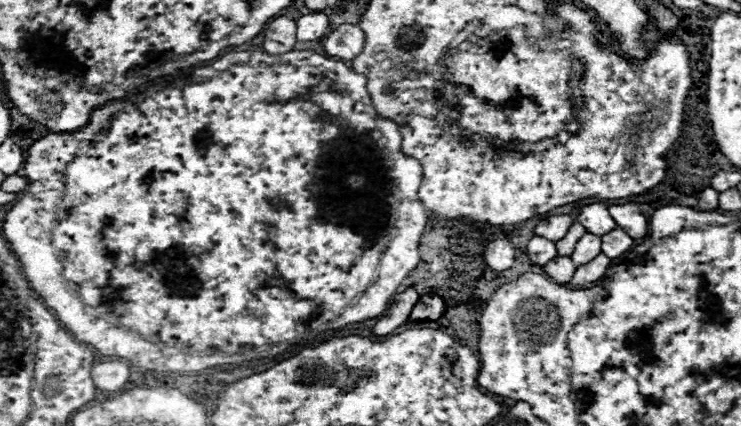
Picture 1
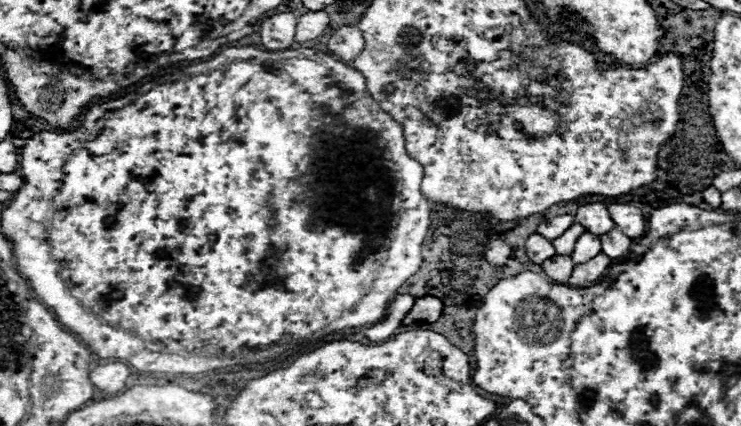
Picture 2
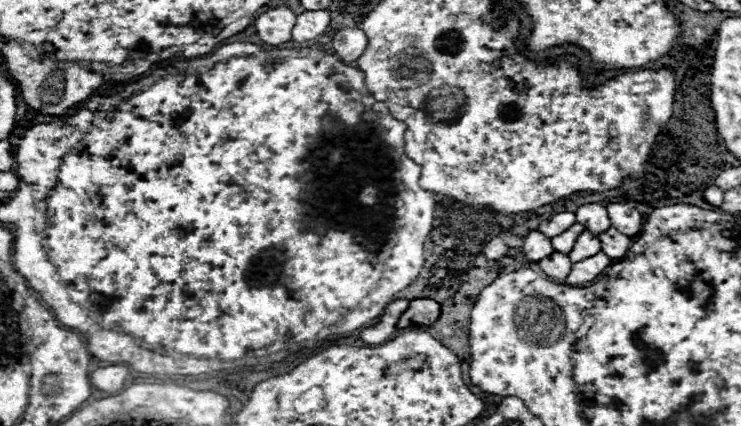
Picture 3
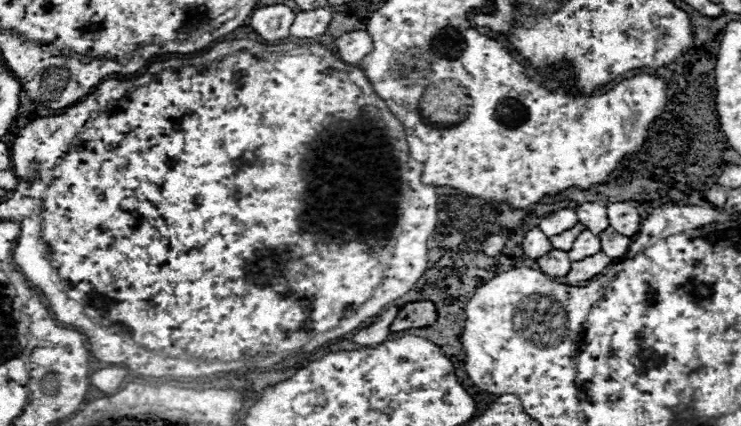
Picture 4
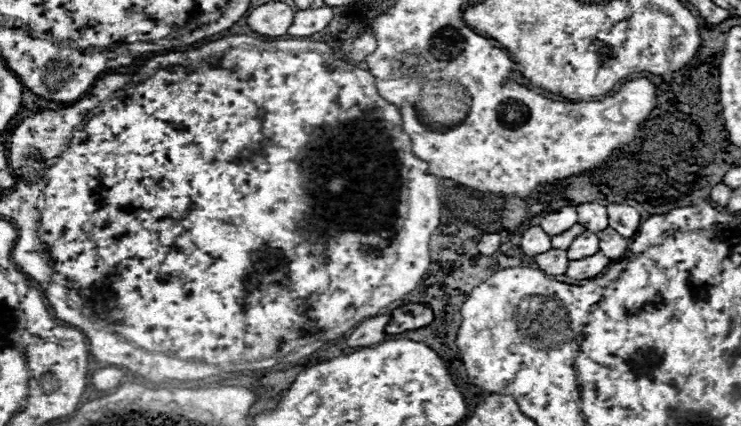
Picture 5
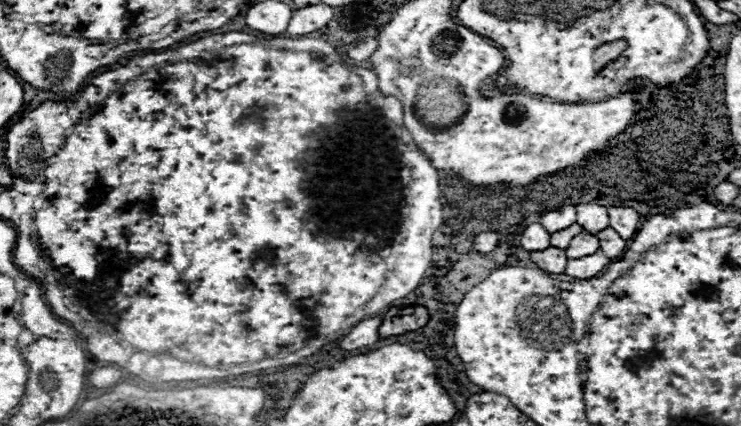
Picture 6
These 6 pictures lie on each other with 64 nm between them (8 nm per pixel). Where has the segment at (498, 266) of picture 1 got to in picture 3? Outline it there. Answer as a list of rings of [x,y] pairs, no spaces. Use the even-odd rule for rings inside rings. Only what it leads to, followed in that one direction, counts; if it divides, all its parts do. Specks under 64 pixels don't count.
[[[492,238],[492,240],[484,246],[484,256],[486,256],[488,260],[498,260],[498,258],[506,256],[506,252],[508,252],[508,246],[506,246],[500,238]]]

